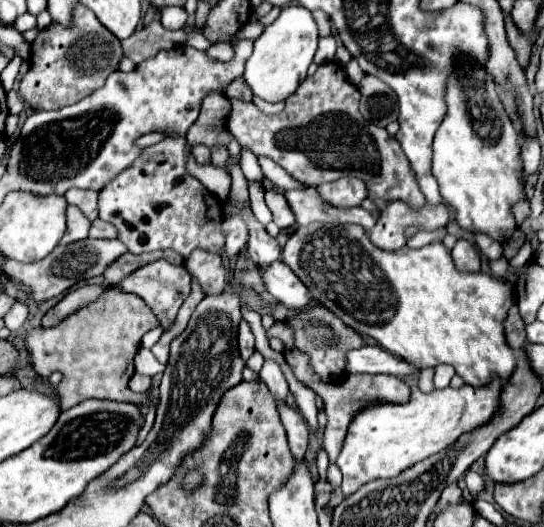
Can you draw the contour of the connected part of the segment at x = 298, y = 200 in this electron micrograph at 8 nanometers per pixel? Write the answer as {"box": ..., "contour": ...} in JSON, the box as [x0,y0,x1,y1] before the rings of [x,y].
{"box":[285,185,375,231],"contour":[[[303,185],[299,189],[291,189],[285,193],[285,199],[297,219],[299,225],[309,225],[309,223],[333,223],[333,225],[361,225],[367,231],[375,225],[375,219],[369,211],[365,211],[363,207],[351,207],[351,209],[343,209],[343,207],[335,207],[331,203],[327,203],[317,187],[313,185]]]}

